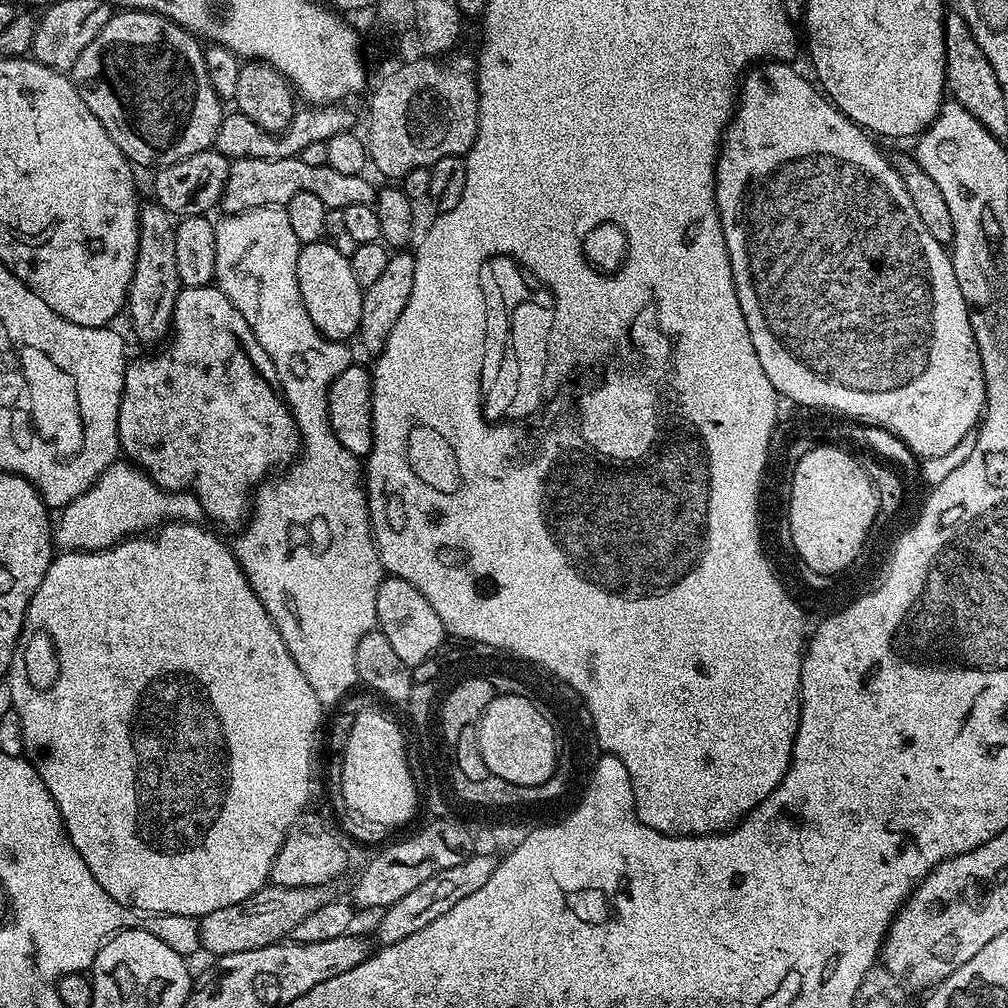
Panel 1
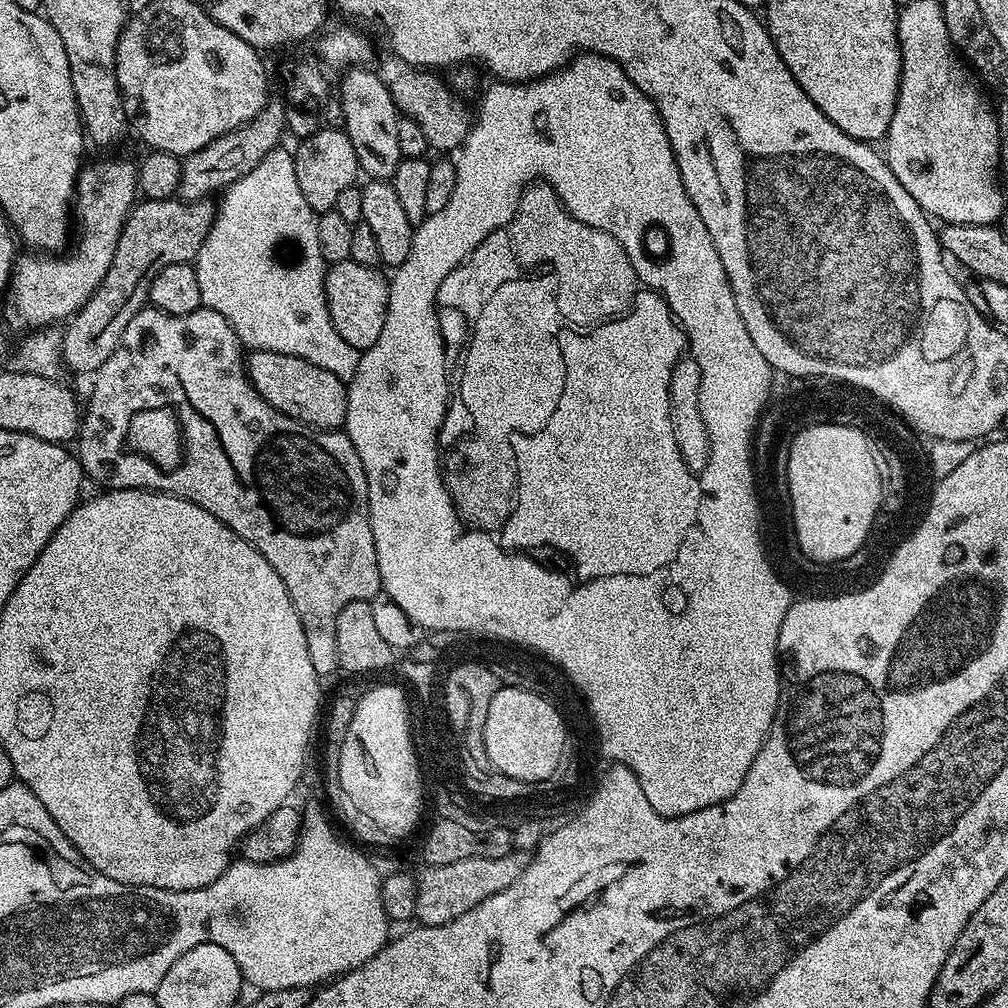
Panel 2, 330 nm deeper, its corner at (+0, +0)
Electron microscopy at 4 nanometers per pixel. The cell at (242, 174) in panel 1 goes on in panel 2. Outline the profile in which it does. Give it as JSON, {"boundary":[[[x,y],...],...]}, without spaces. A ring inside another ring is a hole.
{"boundary":[[[141,199],[128,213],[118,246],[114,250],[114,262],[106,270],[96,293],[80,307],[79,312],[67,321],[62,332],[60,355],[65,369],[72,372],[94,374],[114,354],[130,318],[149,303],[148,291],[152,279],[162,266],[186,264],[195,261],[206,234],[210,234],[216,220],[217,205],[211,199],[166,200]]]}

